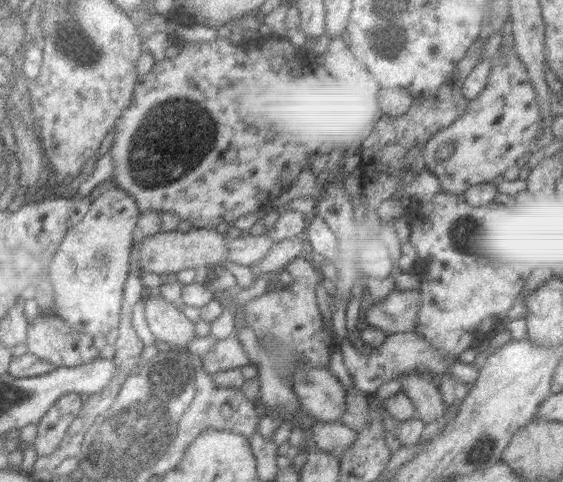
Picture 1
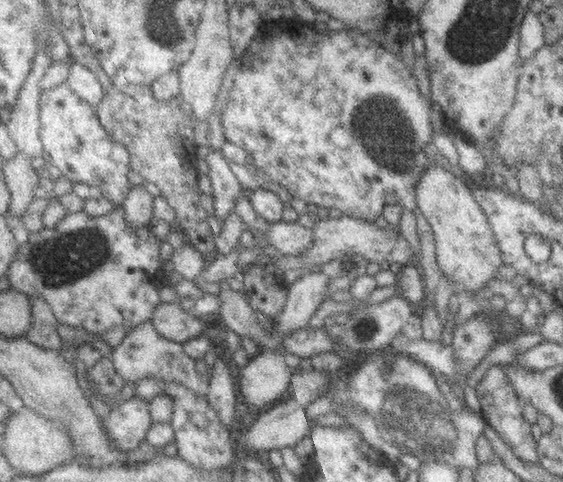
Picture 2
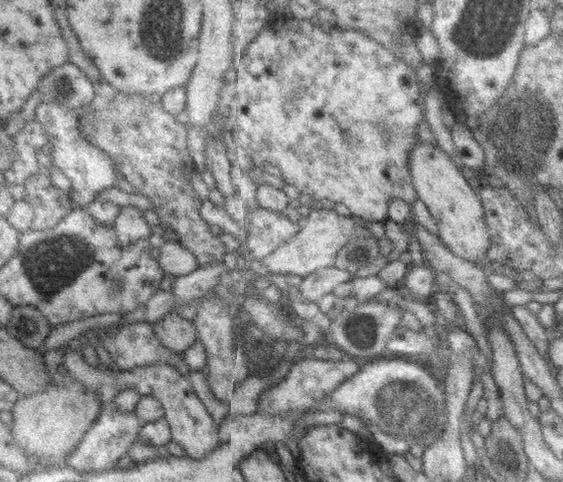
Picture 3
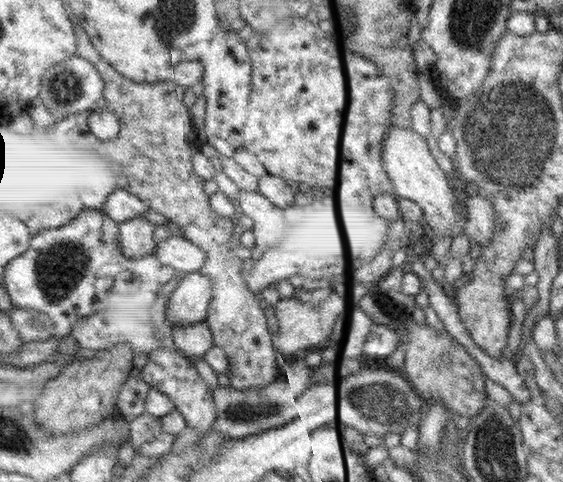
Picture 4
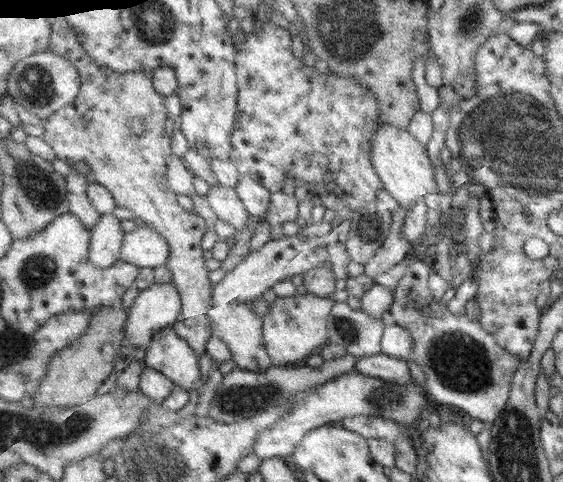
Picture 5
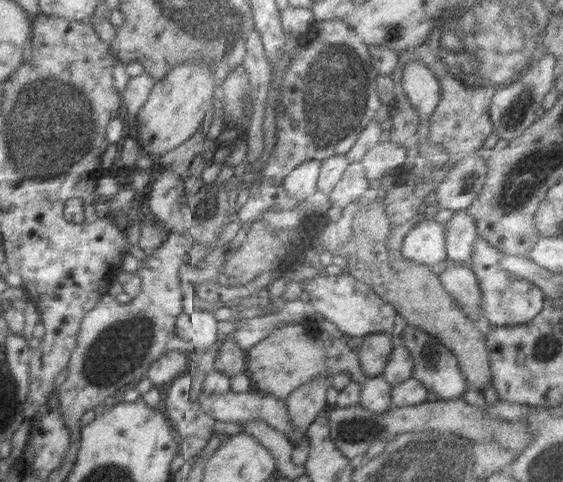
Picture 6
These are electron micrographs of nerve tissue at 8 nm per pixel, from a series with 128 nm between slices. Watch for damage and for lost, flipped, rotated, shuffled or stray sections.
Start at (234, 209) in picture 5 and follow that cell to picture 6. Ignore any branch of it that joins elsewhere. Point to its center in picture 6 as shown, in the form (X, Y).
(351, 185)

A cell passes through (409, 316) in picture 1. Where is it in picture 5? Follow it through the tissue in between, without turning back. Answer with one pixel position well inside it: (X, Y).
(196, 328)

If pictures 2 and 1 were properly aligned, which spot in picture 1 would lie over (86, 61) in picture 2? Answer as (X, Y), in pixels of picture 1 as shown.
(480, 52)

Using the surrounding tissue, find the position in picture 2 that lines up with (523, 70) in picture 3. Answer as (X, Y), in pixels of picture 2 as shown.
(519, 72)

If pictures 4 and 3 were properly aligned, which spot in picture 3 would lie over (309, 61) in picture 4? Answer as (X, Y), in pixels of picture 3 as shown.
(298, 59)

